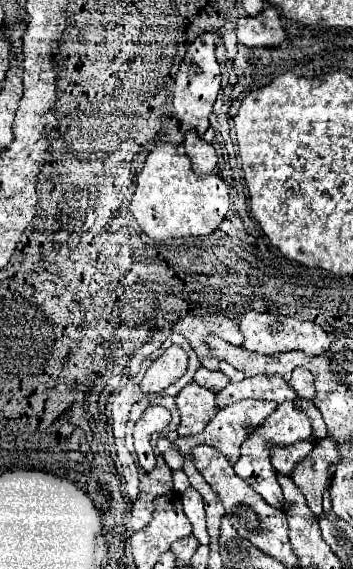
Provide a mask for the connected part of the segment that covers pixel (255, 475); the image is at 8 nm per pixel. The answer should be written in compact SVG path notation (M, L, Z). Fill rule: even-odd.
M293 400L289 402L283 402L279 404L279 408L263 422L263 426L259 426L241 446L241 458L239 462L233 466L237 476L241 476L243 480L247 480L257 494L263 496L263 500L275 508L281 508L283 506L283 494L281 494L281 486L277 482L277 476L275 476L275 470L273 470L273 464L271 464L271 450L273 446L291 446L293 442L299 442L299 440L311 440L313 438L313 426L311 426L311 420L309 416L299 410L295 406Z

